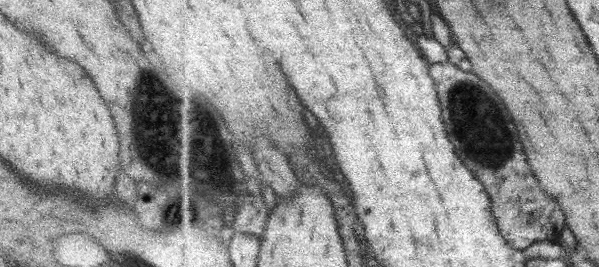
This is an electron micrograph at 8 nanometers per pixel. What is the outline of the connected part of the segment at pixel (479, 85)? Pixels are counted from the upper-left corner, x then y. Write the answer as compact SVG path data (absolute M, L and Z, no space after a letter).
M450 62L431 64L429 70L439 91L448 137L456 155L487 189L500 235L519 250L537 242L558 242L567 223L565 213L534 176L508 104L472 70L462 71Z

